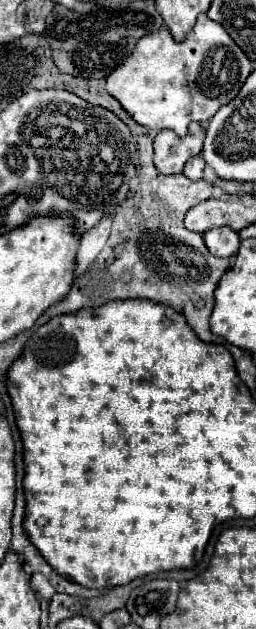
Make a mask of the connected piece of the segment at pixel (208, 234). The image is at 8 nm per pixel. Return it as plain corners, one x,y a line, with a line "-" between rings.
222,226
222,228
210,228
204,234
204,244
210,250
210,254
218,258
232,258
238,252
240,238
234,230

